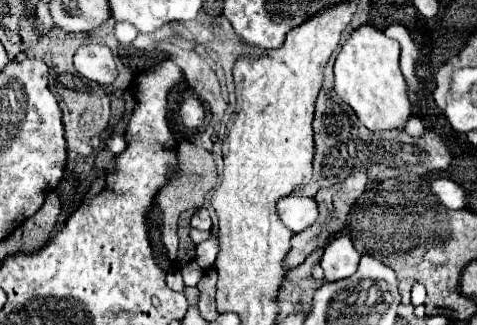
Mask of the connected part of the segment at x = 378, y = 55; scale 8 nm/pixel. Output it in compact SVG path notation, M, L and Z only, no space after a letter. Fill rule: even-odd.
M361 25L353 31L337 55L335 91L369 131L403 131L407 119L413 115L407 83L399 69L399 43L371 25Z

